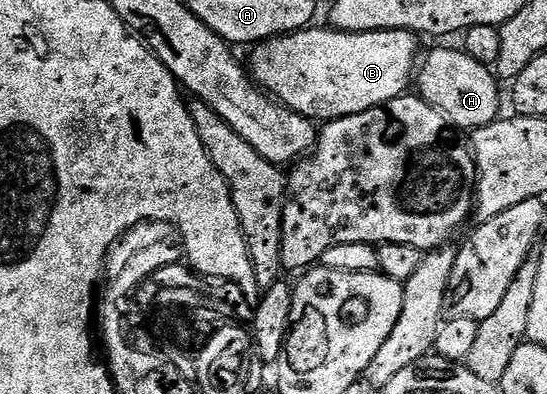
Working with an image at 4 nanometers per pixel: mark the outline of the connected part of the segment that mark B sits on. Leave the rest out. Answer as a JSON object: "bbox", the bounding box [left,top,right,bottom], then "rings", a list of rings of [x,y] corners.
{"bbox":[250,27,420,123],"rings":[[[309,27],[300,29],[297,33],[284,33],[281,37],[271,37],[269,41],[261,41],[251,50],[252,69],[250,65],[250,76],[253,81],[257,82],[261,90],[267,91],[279,104],[286,105],[296,113],[301,113],[303,117],[311,117],[313,122],[323,123],[342,119],[346,115],[358,115],[362,111],[370,111],[379,105],[385,105],[390,99],[403,97],[409,92],[408,84],[413,84],[414,74],[418,69],[418,57],[416,61],[416,52],[419,51],[420,45],[417,34],[412,33],[409,29],[383,29],[382,31],[370,31],[369,33],[343,33],[340,29],[325,27],[325,29],[316,29]]]}

